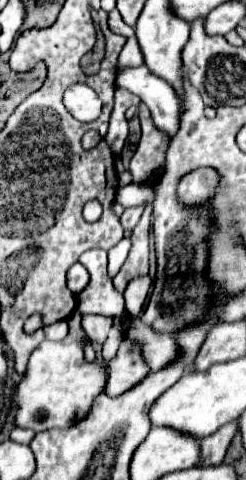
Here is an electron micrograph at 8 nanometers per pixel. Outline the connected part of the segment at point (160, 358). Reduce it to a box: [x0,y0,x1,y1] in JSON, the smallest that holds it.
[127,318,177,370]

